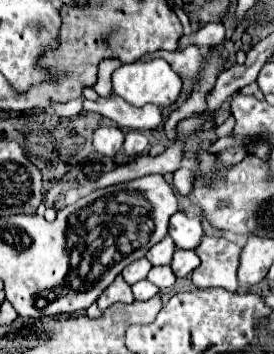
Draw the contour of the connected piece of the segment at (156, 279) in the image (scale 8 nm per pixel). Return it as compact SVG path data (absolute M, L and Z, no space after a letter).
M154 266L150 270L150 274L148 274L148 280L152 284L156 284L160 290L166 290L166 288L170 288L176 282L176 276L174 276L170 266Z

